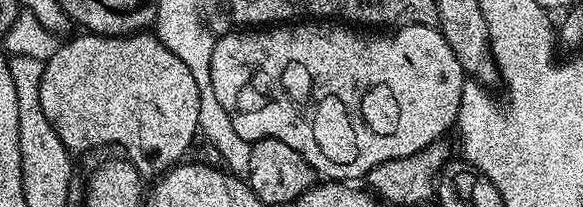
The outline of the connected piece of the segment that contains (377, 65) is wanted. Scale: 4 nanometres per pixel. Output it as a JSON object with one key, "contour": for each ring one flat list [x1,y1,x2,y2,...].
{"contour":[[299,20,294,24,271,24,266,28,243,28,238,32,228,32,216,37,211,75,213,93,225,108,229,121,241,140,250,143,259,142,263,138,281,140,284,144,289,144,289,148,301,152,301,156,305,156,316,175,327,180,362,179,373,168,377,168,377,164,413,156,429,144,440,141,444,137,443,133,458,123,461,96,465,93,465,75,461,64,457,56,453,56,453,48,449,48,445,36,435,26,401,26,394,32,364,32,354,25,340,24,335,20]]}

